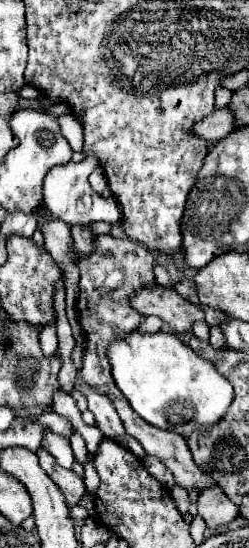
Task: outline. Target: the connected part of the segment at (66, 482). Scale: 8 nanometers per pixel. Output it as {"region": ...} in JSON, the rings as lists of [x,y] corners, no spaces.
{"region":[[[37,450],[37,456],[39,456],[39,466],[43,466],[45,474],[59,486],[67,504],[75,506],[79,498],[85,494],[83,480],[77,478],[73,470],[63,470],[61,466],[57,466],[57,462],[51,458],[51,454],[45,454],[45,450]]]}

